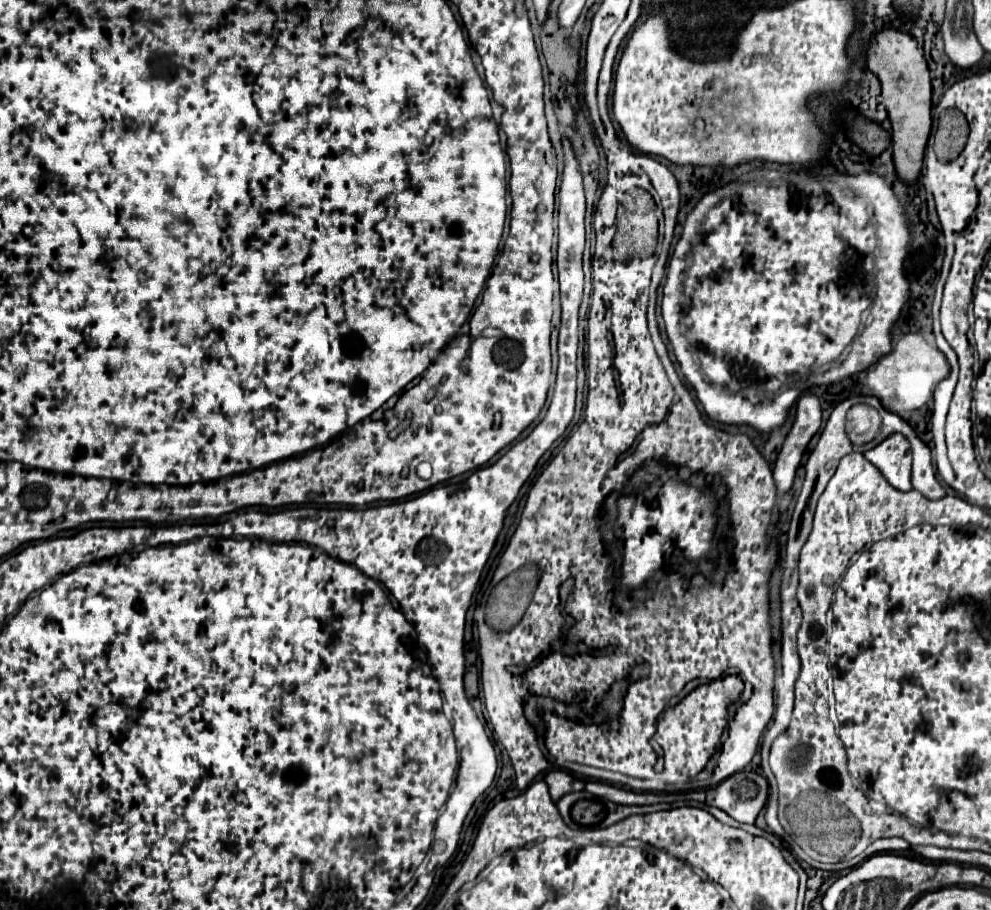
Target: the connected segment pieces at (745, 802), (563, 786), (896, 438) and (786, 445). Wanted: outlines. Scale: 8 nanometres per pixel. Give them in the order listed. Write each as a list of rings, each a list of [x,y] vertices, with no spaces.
[[[751,770],[737,772],[717,784],[715,788],[695,790],[693,800],[725,810],[737,822],[753,824],[763,810],[769,794],[767,780]]]
[[[551,770],[547,776],[545,776],[545,782],[549,784],[549,792],[551,792],[551,798],[557,802],[561,796],[569,794],[573,790],[573,776],[565,770]]]
[[[899,432],[887,436],[875,448],[865,450],[863,456],[881,470],[893,488],[911,490],[911,448]]]
[[[803,394],[797,400],[795,408],[795,420],[785,436],[785,442],[781,446],[781,452],[773,466],[773,476],[777,480],[779,492],[785,492],[791,488],[795,470],[801,462],[801,456],[811,440],[811,436],[821,428],[821,406],[815,394]]]

